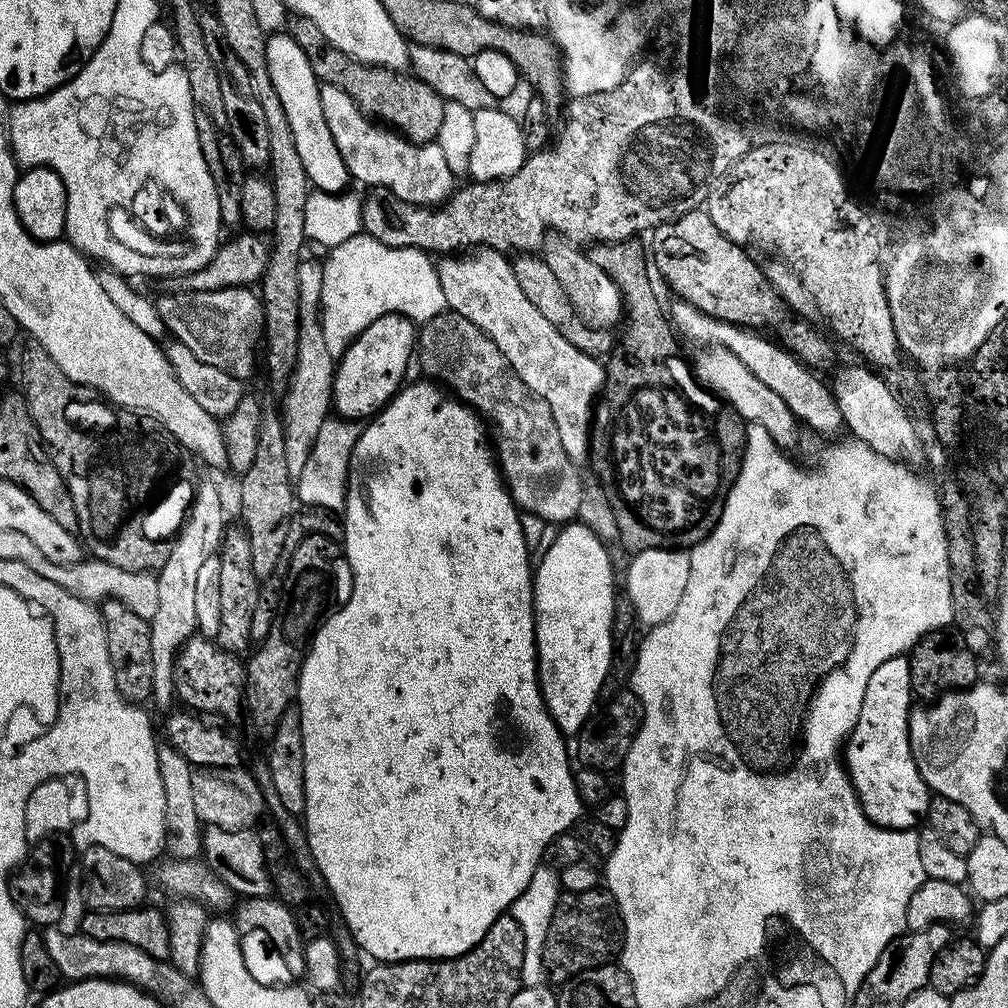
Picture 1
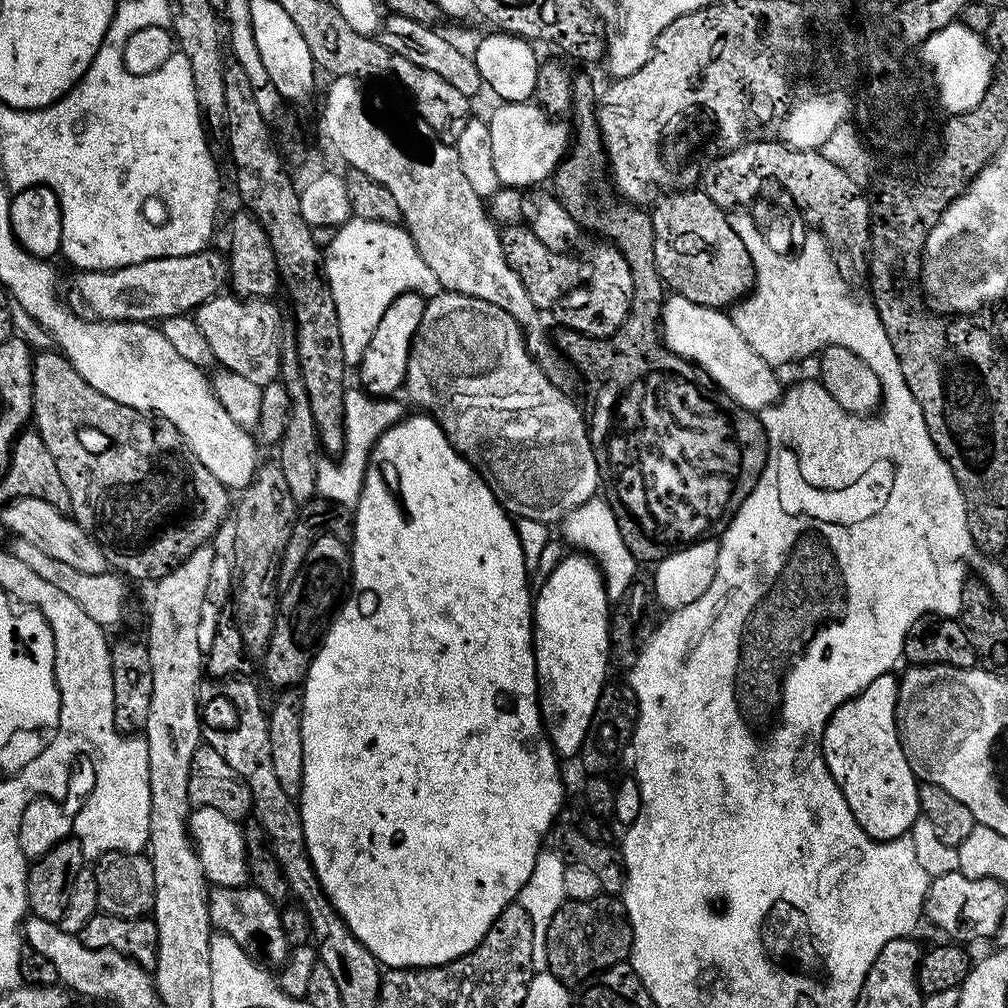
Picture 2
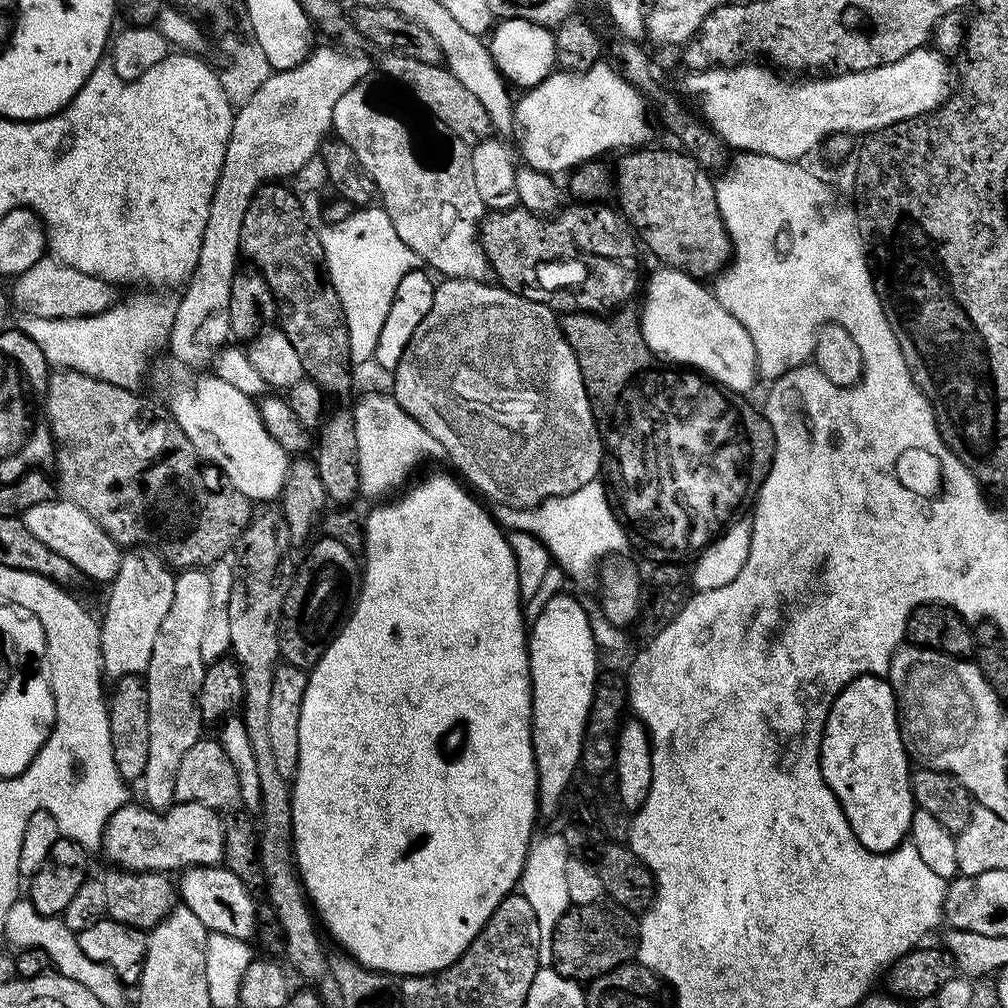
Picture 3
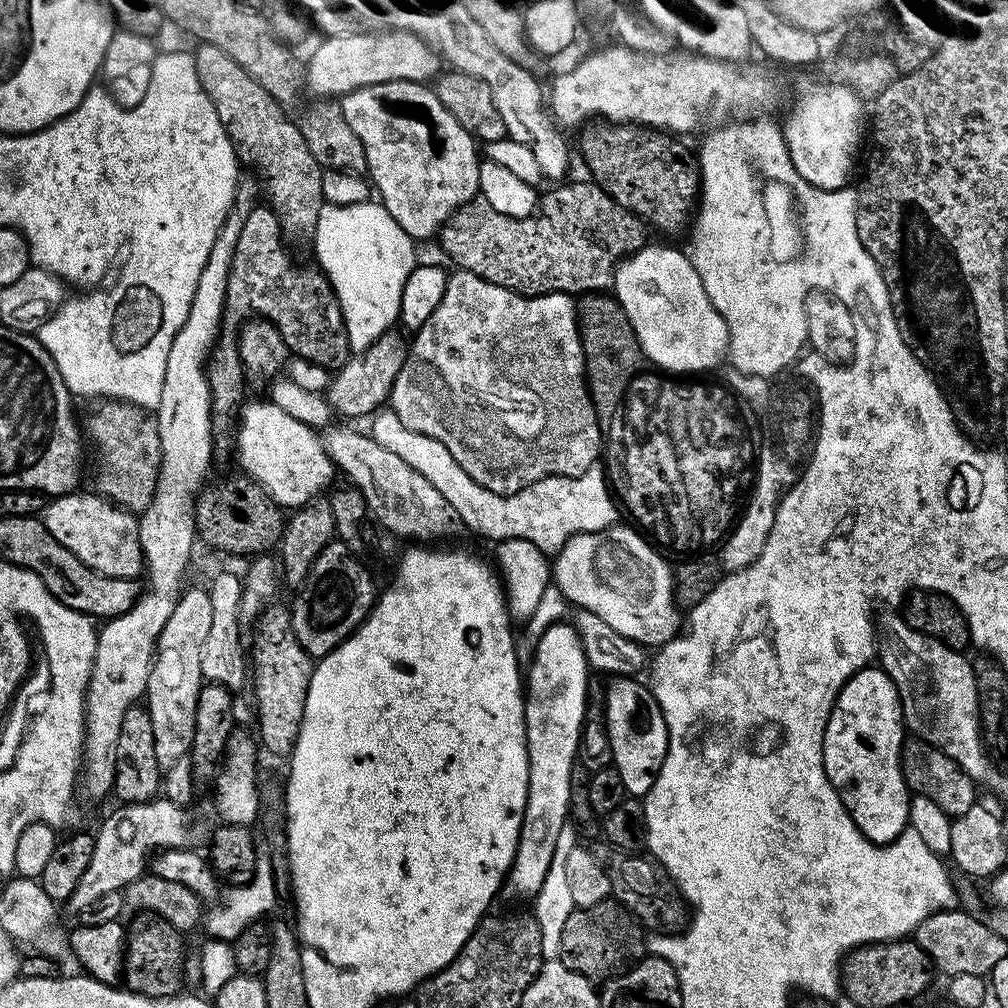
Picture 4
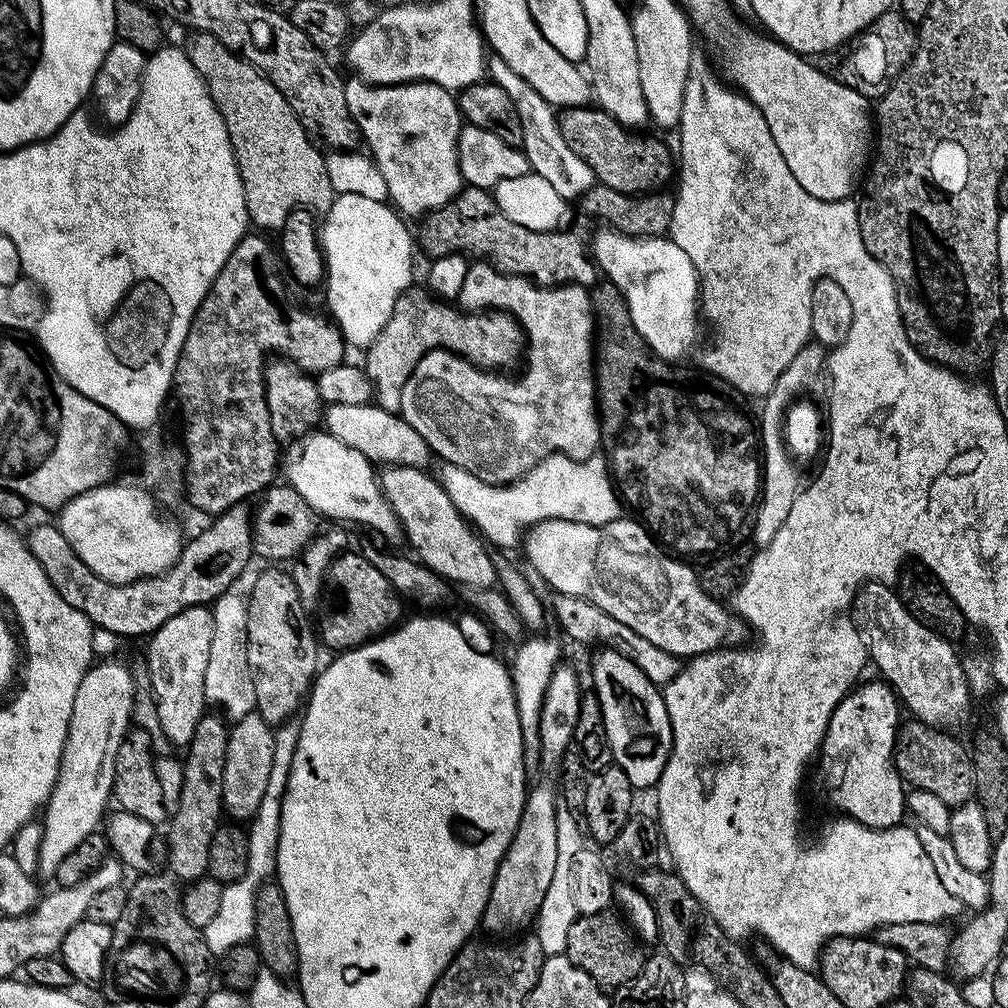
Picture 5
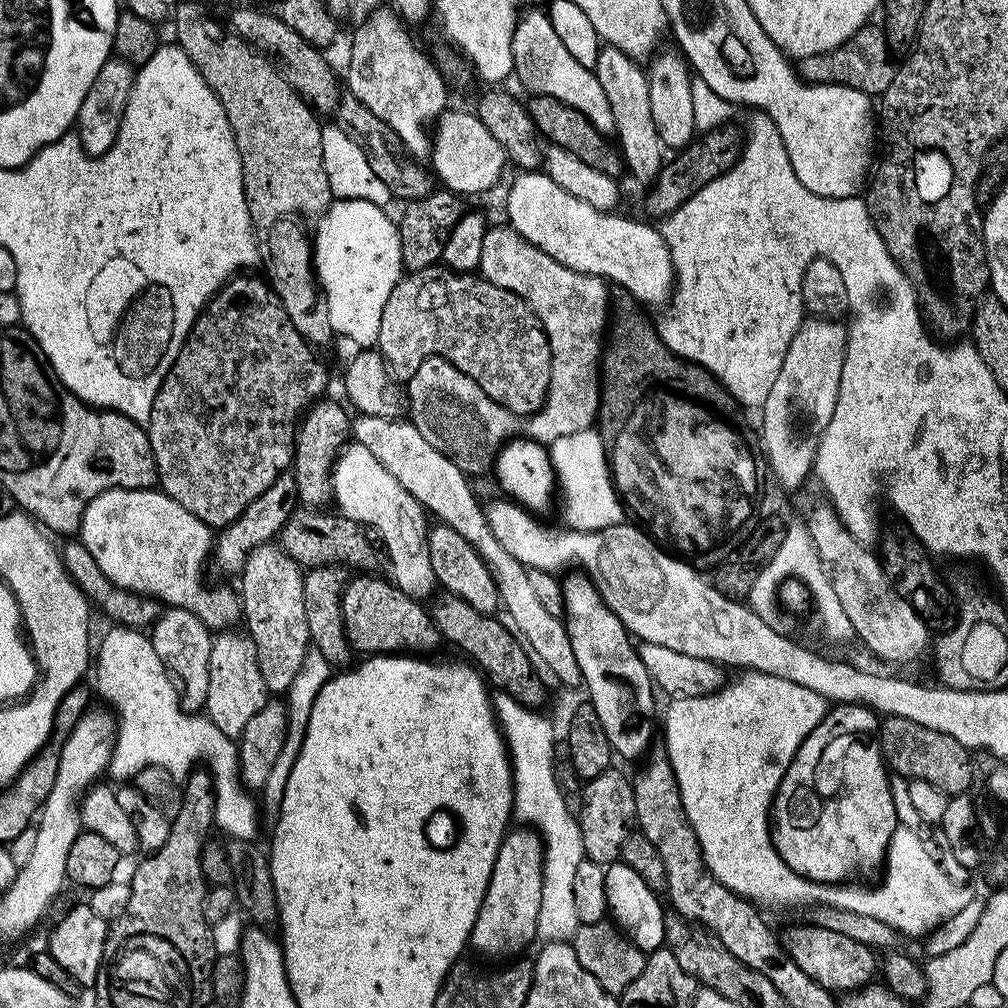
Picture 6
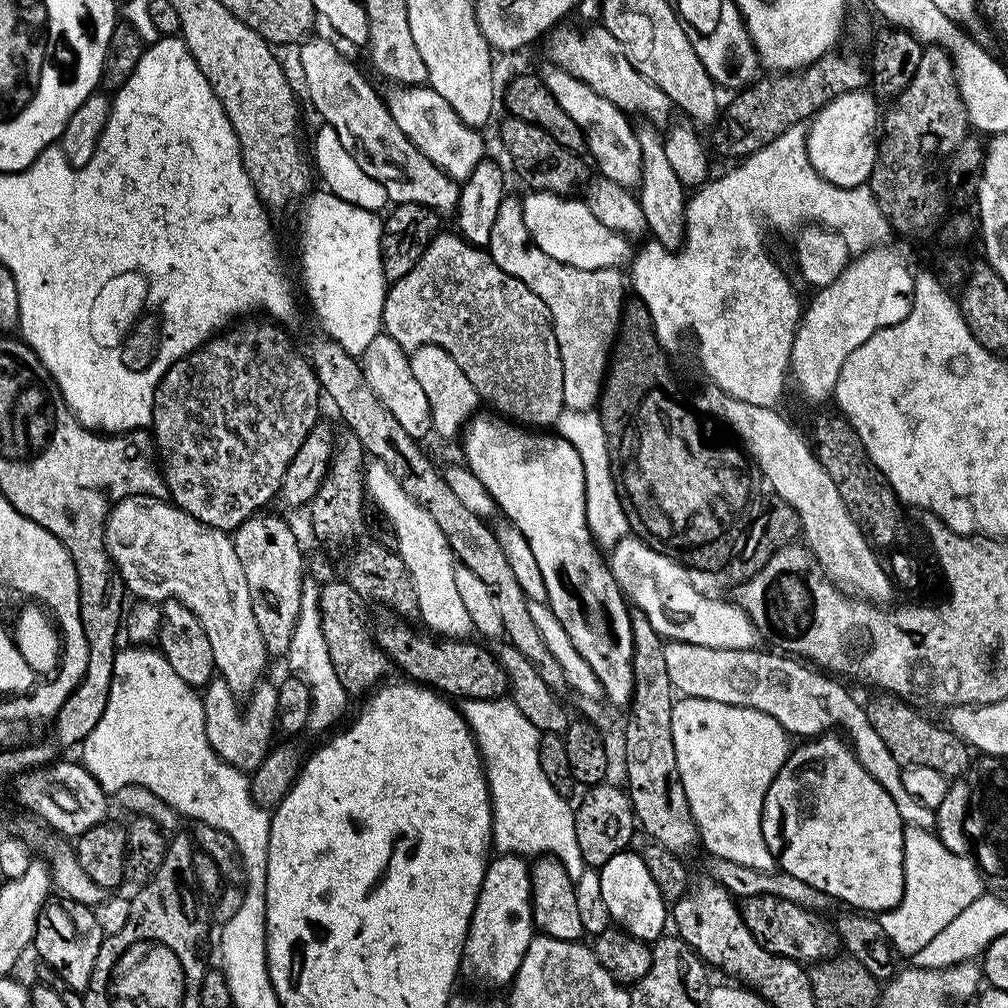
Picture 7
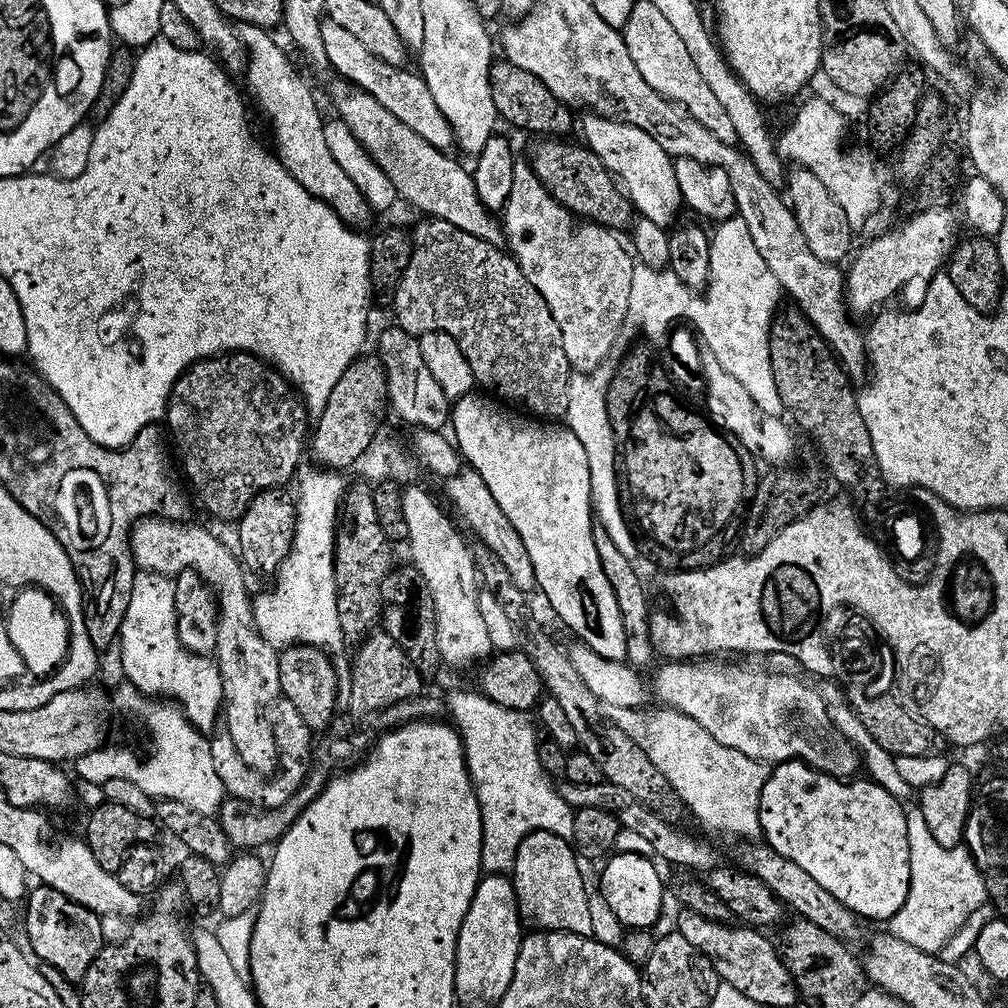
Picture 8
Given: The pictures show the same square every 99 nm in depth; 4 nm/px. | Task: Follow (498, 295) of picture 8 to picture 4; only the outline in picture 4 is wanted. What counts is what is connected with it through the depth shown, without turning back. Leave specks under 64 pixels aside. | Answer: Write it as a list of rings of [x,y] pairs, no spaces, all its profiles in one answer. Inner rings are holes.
[[[399,331],[385,332],[366,351],[353,355],[347,360],[331,377],[326,389],[326,399],[337,417],[365,416],[368,418],[389,403],[394,378],[398,378],[398,370],[402,370],[402,362],[406,355],[406,340],[403,338],[405,339]]]

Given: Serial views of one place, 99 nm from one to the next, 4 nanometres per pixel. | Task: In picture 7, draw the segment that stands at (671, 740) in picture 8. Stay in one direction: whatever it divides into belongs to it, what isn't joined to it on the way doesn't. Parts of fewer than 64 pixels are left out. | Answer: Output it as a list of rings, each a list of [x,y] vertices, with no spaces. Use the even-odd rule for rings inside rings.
[[[680,698],[673,703],[672,721],[674,752],[677,754],[678,774],[682,788],[686,792],[689,809],[699,832],[699,843],[715,858],[726,858],[738,862],[738,866],[750,866],[761,870],[777,867],[762,838],[762,806],[770,782],[782,770],[790,751],[789,733],[785,732],[770,714],[753,708],[739,708],[729,704],[719,704],[709,700],[689,700]]]

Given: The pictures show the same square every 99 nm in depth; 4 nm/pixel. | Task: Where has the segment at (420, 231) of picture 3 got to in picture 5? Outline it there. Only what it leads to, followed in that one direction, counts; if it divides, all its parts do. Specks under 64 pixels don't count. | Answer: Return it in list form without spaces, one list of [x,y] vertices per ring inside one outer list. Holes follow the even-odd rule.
[[[352,78],[345,83],[348,114],[356,123],[377,170],[386,180],[391,207],[401,217],[423,218],[454,199],[462,187],[456,143],[462,117],[457,97],[437,84],[368,84]]]

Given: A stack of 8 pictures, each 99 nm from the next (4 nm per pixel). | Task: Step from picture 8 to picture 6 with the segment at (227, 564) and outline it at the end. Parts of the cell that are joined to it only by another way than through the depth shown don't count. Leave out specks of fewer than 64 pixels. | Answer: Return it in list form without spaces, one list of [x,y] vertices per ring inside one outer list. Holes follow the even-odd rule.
[[[115,488],[98,494],[86,506],[82,514],[80,543],[90,550],[90,558],[98,562],[98,570],[105,578],[140,596],[151,596],[161,605],[190,610],[210,630],[228,630],[232,624],[241,619],[240,598],[235,591],[228,588],[207,588],[204,585],[204,564],[209,563],[210,553],[214,547],[214,532],[203,524],[186,506],[178,506],[174,498],[162,491],[152,488]]]

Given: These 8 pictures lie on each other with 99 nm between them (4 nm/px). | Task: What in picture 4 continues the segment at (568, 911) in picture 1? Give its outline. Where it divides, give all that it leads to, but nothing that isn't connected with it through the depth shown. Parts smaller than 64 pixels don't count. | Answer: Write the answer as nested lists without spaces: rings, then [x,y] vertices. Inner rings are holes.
[[[609,898],[598,902],[594,906],[585,908],[573,907],[572,912],[566,918],[566,926],[562,926],[562,942],[558,959],[570,970],[582,974],[586,979],[593,982],[611,980],[614,976],[620,976],[623,972],[633,968],[639,960],[646,955],[645,929],[639,920],[628,911],[624,905],[616,899]]]

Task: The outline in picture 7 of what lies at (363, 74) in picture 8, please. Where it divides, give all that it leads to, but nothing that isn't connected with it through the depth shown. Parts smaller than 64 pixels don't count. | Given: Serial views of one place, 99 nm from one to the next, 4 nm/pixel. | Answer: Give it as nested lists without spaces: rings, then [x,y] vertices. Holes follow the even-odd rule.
[[[400,86],[395,89],[397,92],[392,97],[388,96],[386,103],[394,121],[398,122],[398,127],[405,131],[406,137],[434,164],[447,174],[451,180],[463,182],[470,174],[474,174],[474,166],[478,166],[480,160],[485,159],[484,140],[481,133],[475,128],[471,128],[458,114],[454,114],[454,109],[442,94],[438,94],[427,86]]]

